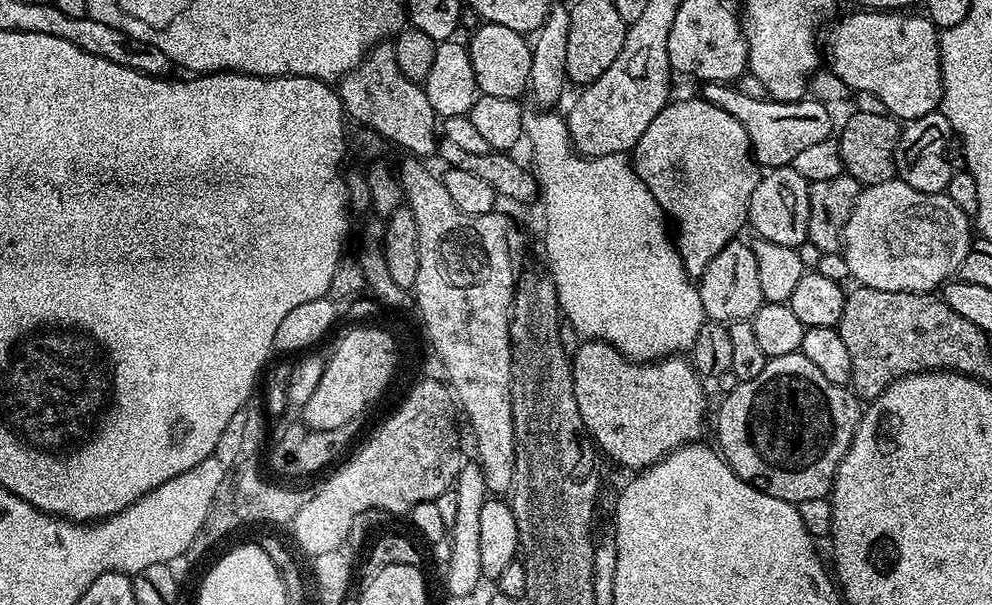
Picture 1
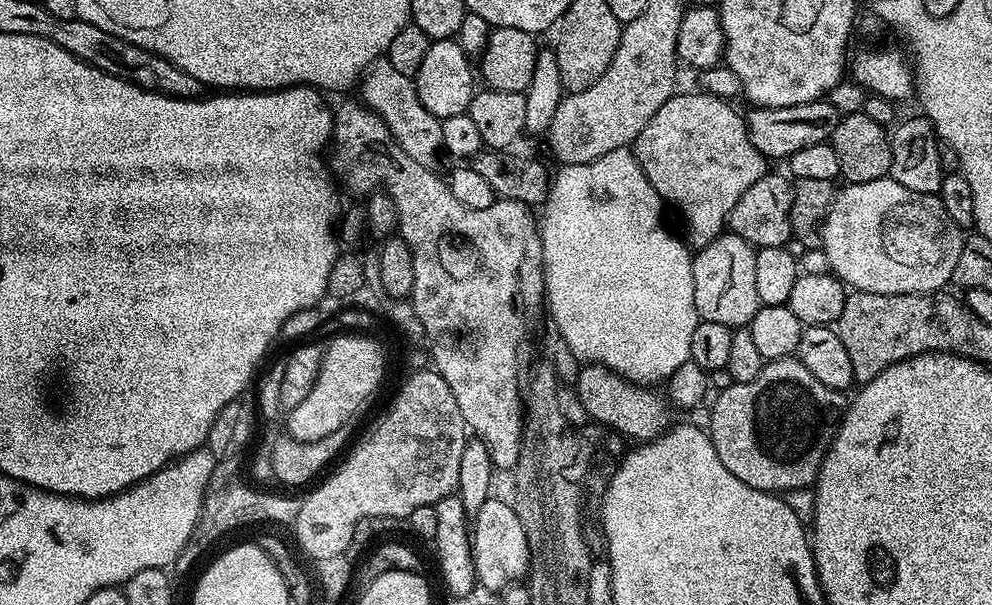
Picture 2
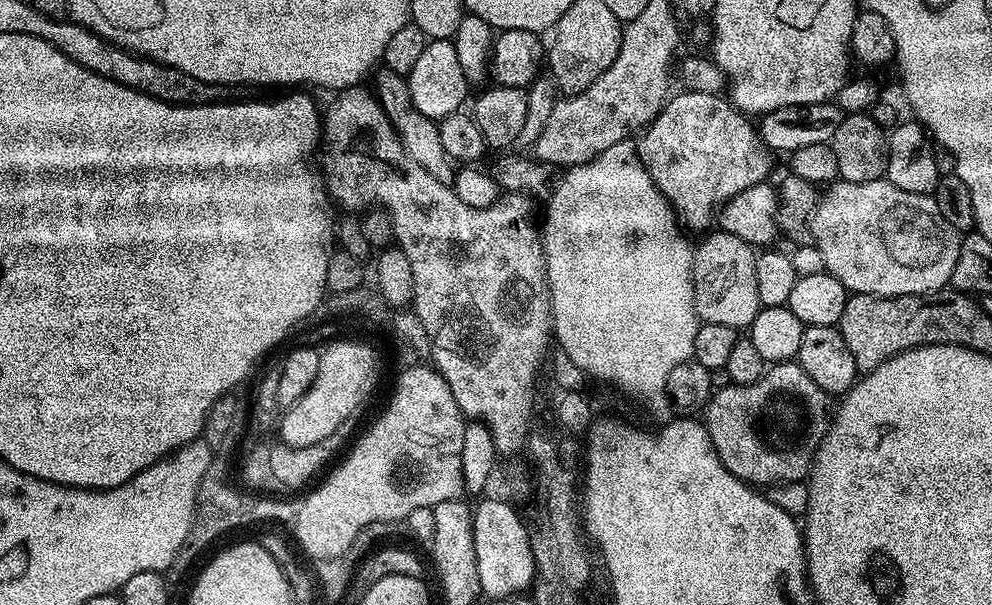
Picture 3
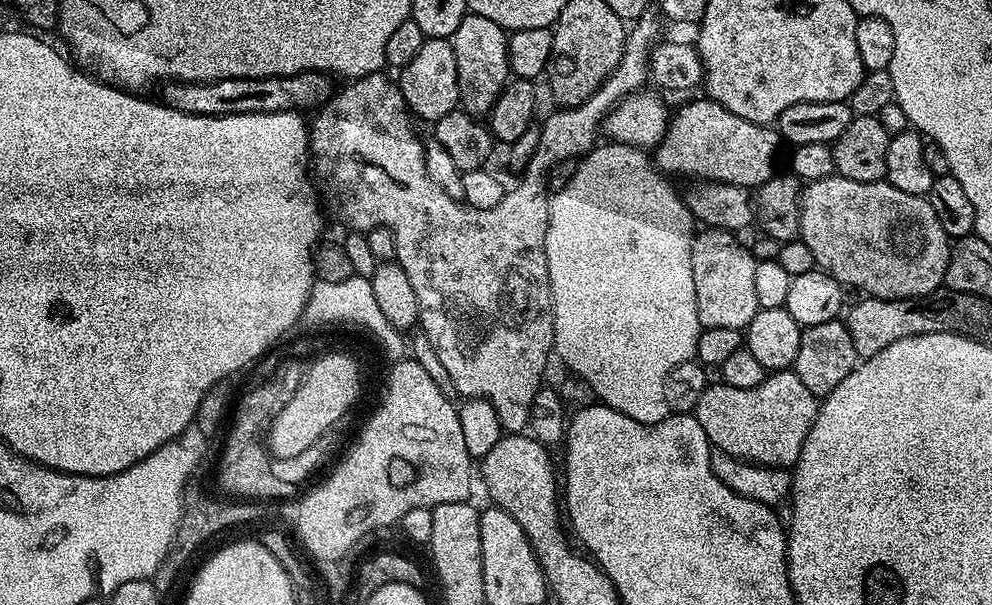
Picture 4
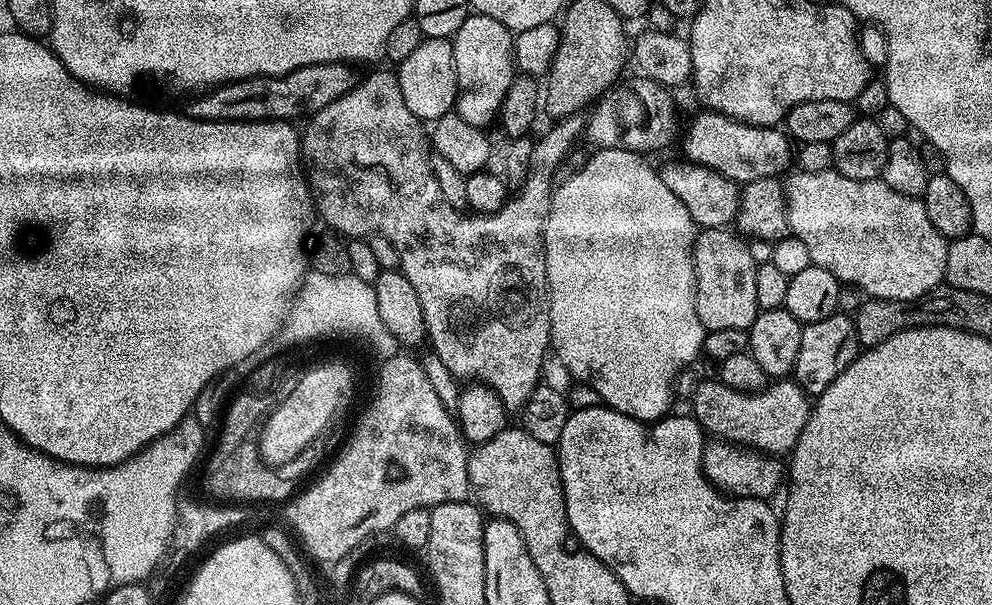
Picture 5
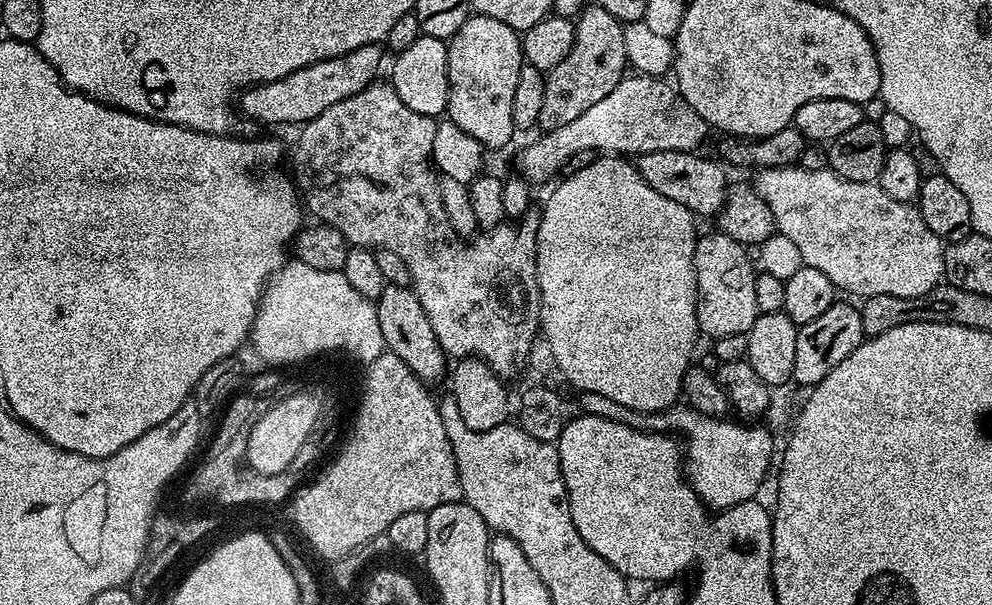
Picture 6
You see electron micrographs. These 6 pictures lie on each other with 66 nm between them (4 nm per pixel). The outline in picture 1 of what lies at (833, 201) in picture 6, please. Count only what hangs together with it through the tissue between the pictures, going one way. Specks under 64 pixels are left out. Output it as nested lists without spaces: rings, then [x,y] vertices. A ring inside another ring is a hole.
[[[893,178],[869,184],[861,191],[844,227],[842,254],[846,258],[849,277],[853,281],[856,279],[857,285],[891,292],[932,292],[959,273],[962,258],[966,258],[973,239],[970,217],[962,214],[948,195],[942,192],[922,194],[922,190],[914,190],[914,186],[906,186],[906,182]]]

